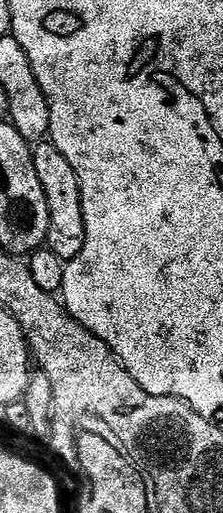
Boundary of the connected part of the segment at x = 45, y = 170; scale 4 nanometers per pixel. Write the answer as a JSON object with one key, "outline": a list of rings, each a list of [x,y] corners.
{"outline":[[[46,139],[33,145],[35,172],[39,175],[39,183],[43,183],[43,195],[47,195],[47,211],[49,212],[49,230],[47,231],[47,248],[55,251],[59,259],[71,262],[79,251],[83,251],[83,243],[87,239],[87,231],[83,223],[83,199],[79,191],[79,179],[71,163],[63,156],[63,151]]]}

